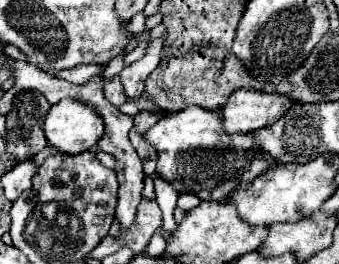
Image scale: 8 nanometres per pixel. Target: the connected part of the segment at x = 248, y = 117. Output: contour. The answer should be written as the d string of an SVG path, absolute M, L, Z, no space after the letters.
M254 88L236 90L222 108L224 128L228 134L256 132L280 120L294 104L284 94L258 92Z

